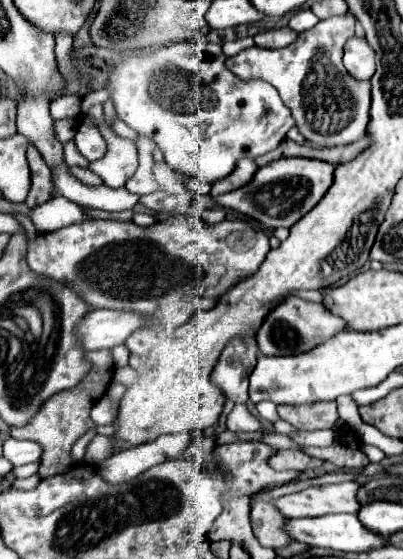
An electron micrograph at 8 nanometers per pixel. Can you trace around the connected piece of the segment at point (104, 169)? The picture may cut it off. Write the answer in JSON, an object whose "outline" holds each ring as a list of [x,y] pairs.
{"outline":[[[102,104],[92,106],[90,116],[98,122],[98,130],[108,142],[108,152],[104,158],[88,164],[88,170],[98,174],[104,180],[104,184],[108,184],[110,188],[122,188],[138,168],[136,146],[134,142],[120,138],[116,132],[112,132],[112,128],[104,122]]]}

